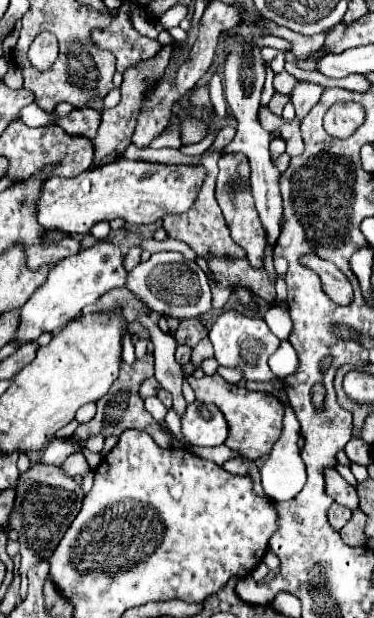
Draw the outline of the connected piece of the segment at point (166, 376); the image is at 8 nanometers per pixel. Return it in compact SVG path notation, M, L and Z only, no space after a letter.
M141 317L139 319L151 333L151 343L155 347L153 357L155 357L155 379L163 389L167 389L173 395L173 407L179 415L183 415L187 403L181 393L181 381L183 381L183 369L175 361L175 339L167 333L163 333L157 323L153 323L151 317Z

